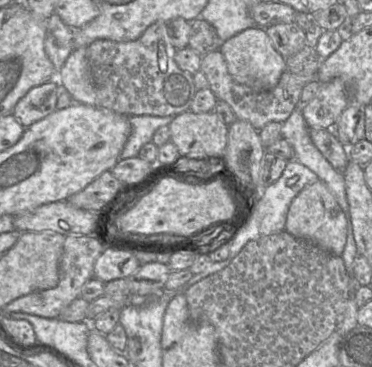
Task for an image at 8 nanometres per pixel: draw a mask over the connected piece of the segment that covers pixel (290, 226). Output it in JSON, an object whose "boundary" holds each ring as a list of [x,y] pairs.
{"boundary":[[[321,180],[305,186],[293,199],[288,209],[285,231],[297,238],[309,240],[337,256],[342,255],[347,240],[345,214]]]}

